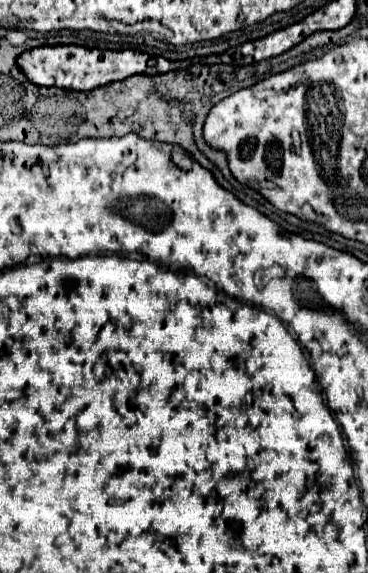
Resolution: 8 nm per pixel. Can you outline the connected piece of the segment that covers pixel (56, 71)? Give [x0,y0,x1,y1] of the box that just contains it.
[18,45,150,91]

